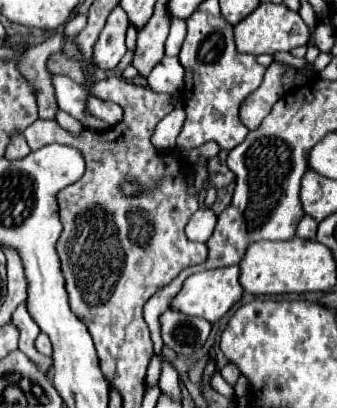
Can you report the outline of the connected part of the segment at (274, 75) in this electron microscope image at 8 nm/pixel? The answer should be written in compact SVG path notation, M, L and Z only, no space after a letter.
M271 63L267 67L263 85L259 89L255 89L239 107L239 117L241 123L245 123L247 129L257 129L261 125L261 121L271 113L271 107L275 105L275 101L283 95L283 85L281 85L281 65Z

